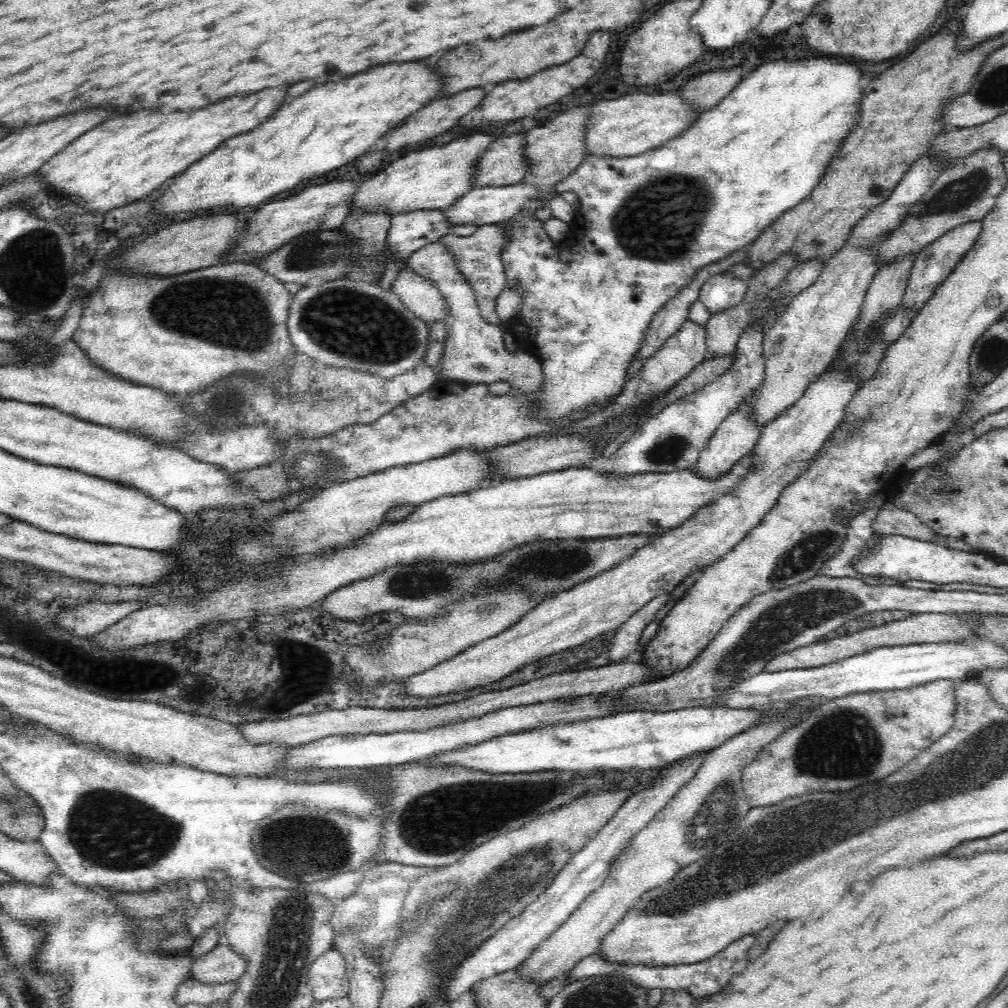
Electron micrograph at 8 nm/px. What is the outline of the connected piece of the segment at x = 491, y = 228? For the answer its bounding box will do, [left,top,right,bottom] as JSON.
[436,223,509,332]

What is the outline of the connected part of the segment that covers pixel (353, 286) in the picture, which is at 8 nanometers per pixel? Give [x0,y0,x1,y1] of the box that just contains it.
[287,278,428,377]

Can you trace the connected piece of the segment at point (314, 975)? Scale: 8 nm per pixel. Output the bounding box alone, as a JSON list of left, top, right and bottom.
[307,947,349,1002]

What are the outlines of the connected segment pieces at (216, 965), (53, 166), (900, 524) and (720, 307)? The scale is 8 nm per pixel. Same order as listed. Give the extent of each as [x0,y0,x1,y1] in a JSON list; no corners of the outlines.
[[190,942,247,982],[38,88,286,214],[872,501,939,543],[699,271,748,315]]

